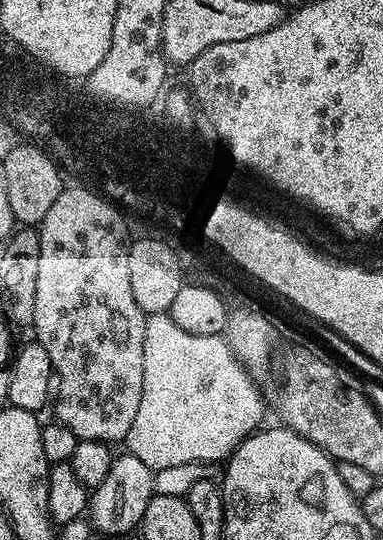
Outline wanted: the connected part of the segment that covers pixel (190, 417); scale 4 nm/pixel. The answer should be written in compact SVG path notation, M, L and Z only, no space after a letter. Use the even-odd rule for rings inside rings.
M168 313L148 315L145 320L145 335L143 336L143 400L139 400L139 412L131 424L131 432L127 432L124 440L128 453L139 456L139 460L143 460L143 464L147 464L149 469L154 472L163 468L175 468L175 464L195 464L196 462L210 464L209 462L219 461L218 463L220 463L222 460L228 459L238 444L262 425L261 417L265 414L265 404L261 400L261 394L257 391L256 384L252 381L256 382L249 371L241 365L241 361L231 352L228 341L221 334L195 336L195 332L183 332L183 328L179 328L179 324L175 324L175 320L171 320Z

